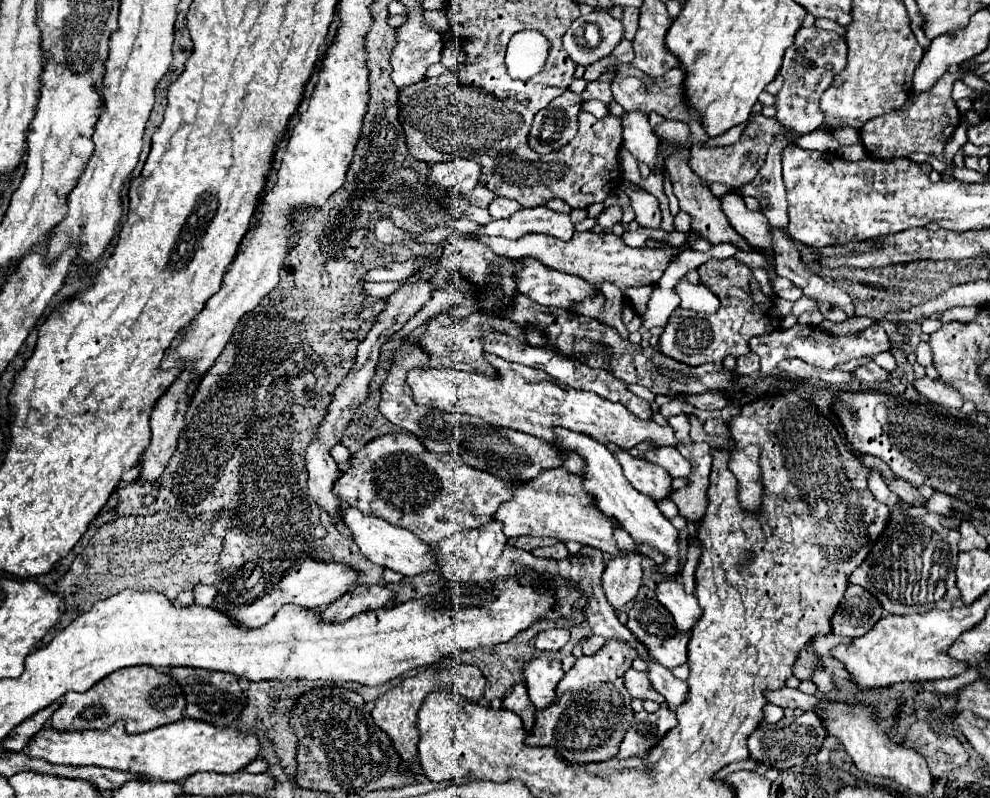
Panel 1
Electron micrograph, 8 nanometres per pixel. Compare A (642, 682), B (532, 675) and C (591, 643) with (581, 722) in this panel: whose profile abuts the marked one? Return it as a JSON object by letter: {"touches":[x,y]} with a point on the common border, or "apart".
{"A":{"touches":[625,685]},"B":{"touches":[554,694]},"C":{"touches":[598,650]}}

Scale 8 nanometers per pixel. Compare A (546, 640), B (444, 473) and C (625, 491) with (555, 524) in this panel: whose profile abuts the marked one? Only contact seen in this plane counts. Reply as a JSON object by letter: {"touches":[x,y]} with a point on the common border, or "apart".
{"A":"apart","B":{"touches":[504,501]},"C":{"touches":[582,486]}}

